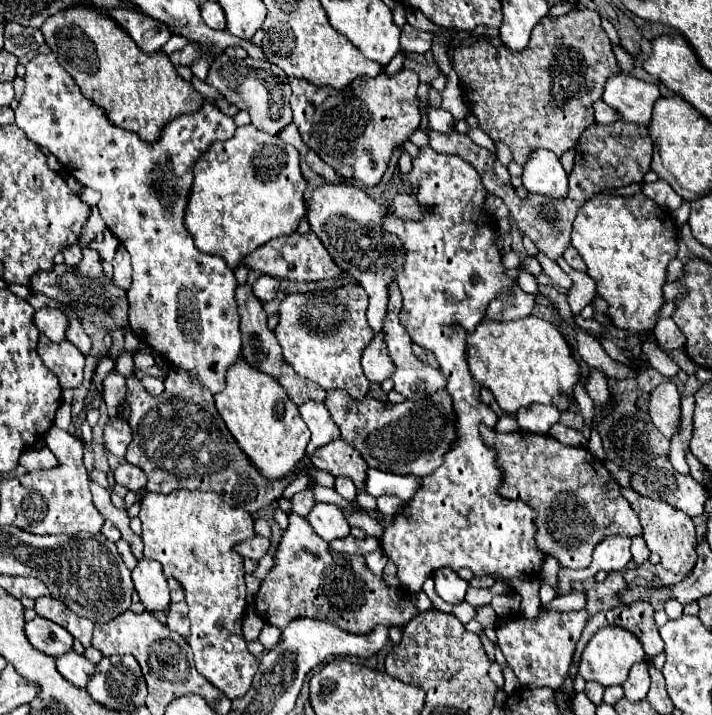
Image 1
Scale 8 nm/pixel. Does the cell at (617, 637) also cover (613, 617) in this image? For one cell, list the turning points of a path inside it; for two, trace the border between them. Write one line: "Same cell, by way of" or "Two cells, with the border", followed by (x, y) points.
Two cells, with the border (578, 674), (584, 647), (596, 634), (596, 631), (607, 624), (624, 627), (625, 630), (631, 631), (644, 646), (644, 653), (647, 658)

